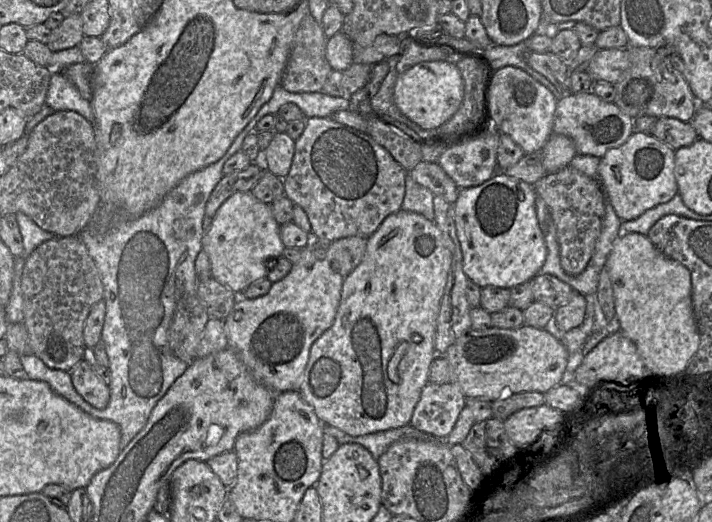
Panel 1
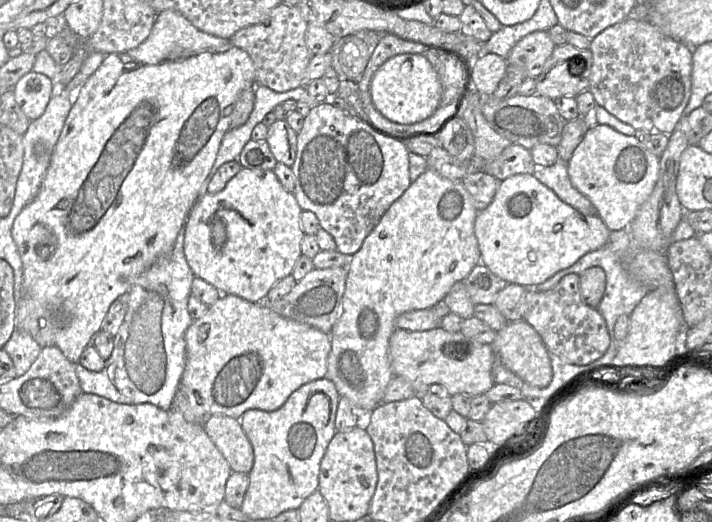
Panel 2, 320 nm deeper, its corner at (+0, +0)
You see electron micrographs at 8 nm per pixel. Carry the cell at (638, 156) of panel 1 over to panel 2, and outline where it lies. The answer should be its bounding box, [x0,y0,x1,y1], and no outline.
[567,124,660,231]

